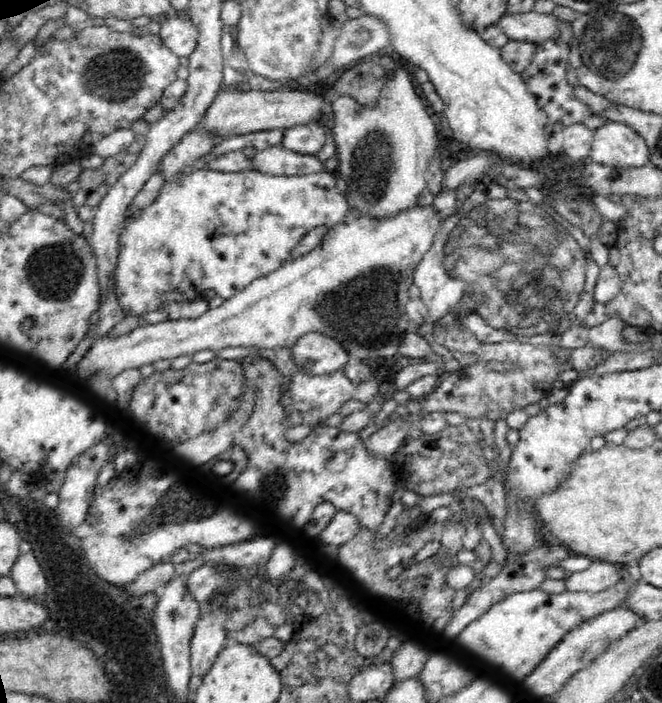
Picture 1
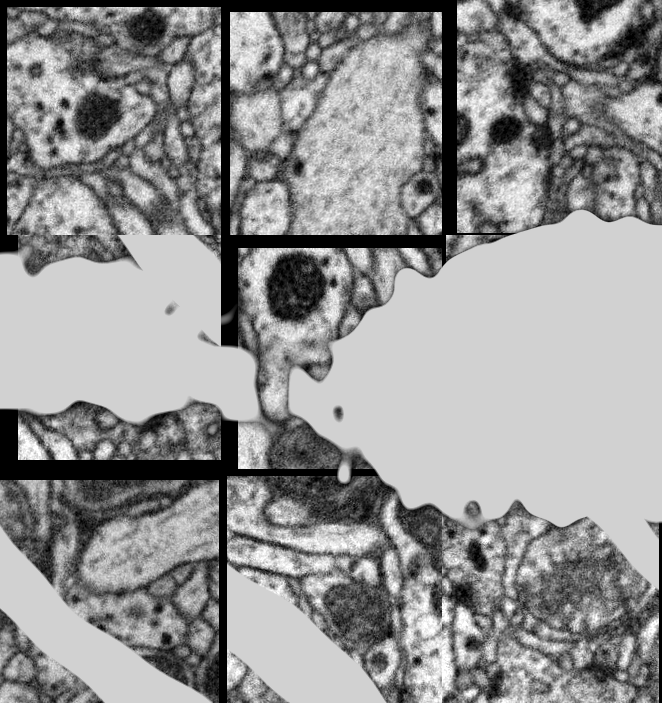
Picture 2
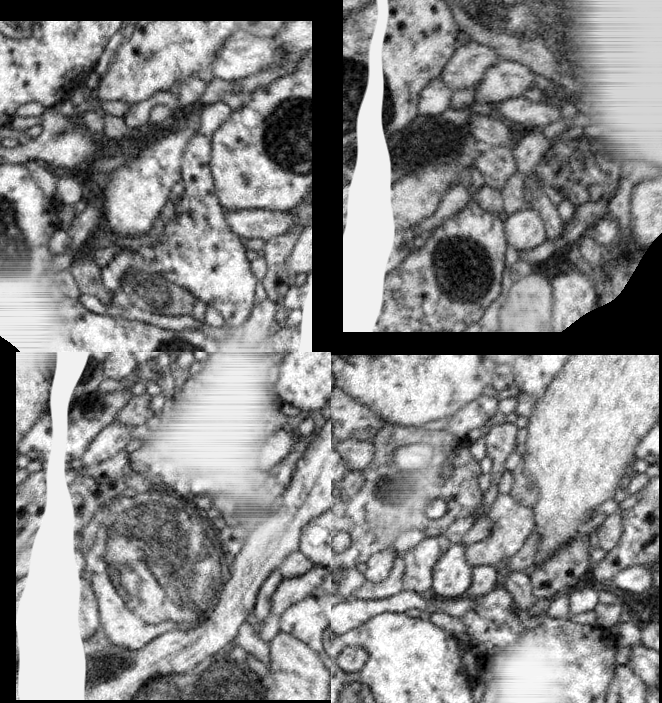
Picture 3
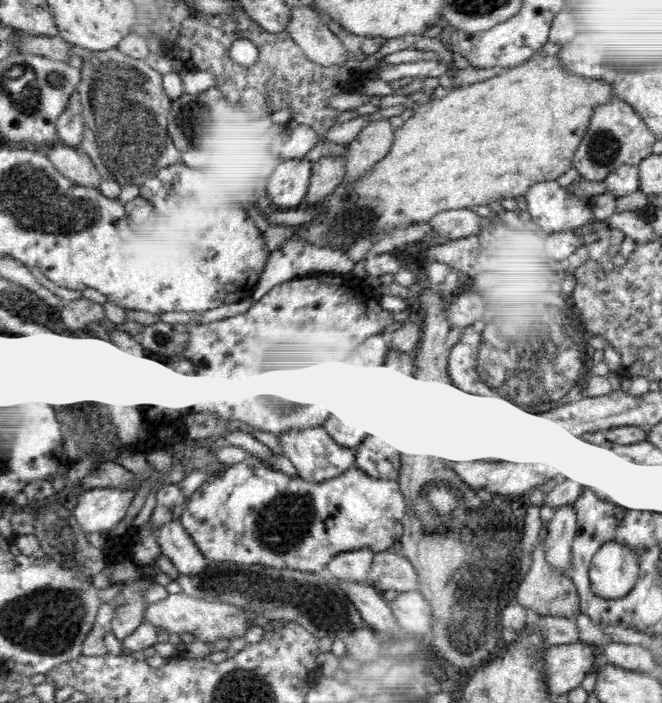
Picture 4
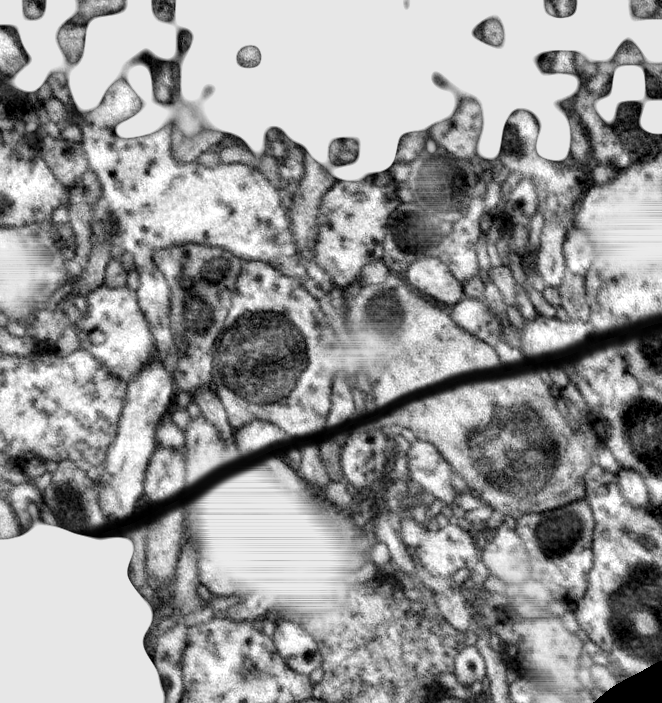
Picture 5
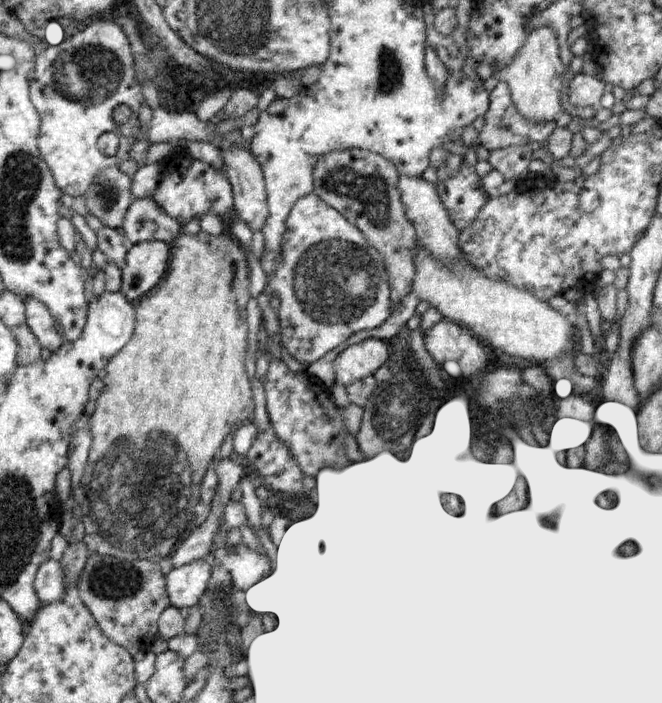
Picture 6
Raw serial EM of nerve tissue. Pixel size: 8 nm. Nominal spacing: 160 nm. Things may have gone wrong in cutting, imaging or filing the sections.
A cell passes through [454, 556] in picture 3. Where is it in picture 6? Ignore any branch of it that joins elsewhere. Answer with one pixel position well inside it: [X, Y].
[147, 263]

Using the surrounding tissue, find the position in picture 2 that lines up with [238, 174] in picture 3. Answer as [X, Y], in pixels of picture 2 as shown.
[55, 211]

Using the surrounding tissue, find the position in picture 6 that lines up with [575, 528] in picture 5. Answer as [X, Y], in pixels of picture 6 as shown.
[104, 589]

